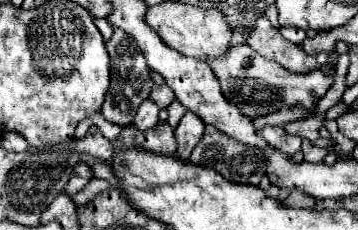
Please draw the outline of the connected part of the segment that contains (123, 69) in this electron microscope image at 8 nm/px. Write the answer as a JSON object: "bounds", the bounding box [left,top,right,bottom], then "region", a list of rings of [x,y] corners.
{"bounds":[101,29,153,127],"region":[[[121,29],[113,31],[113,37],[109,41],[105,41],[105,49],[111,57],[111,85],[109,85],[101,113],[107,121],[125,127],[125,125],[131,125],[141,101],[145,101],[149,97],[149,91],[153,87],[153,81],[149,77],[151,69],[147,67],[147,61],[143,57],[143,53],[139,51],[139,47],[135,45],[133,37]]]}

